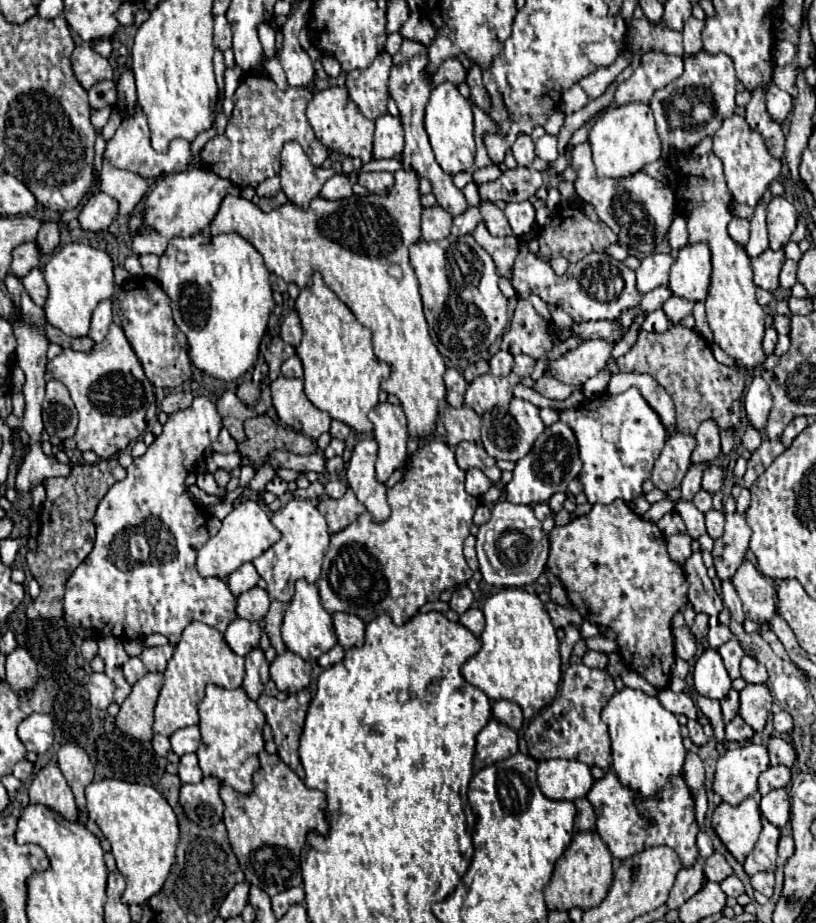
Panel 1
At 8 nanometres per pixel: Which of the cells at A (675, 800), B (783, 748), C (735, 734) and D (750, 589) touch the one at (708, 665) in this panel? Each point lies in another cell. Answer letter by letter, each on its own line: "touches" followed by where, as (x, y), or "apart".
A: apart
B: apart
C: apart
D: apart

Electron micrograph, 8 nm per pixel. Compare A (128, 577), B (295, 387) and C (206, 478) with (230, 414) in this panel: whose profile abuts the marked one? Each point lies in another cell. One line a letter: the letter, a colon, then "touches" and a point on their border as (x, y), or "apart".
A: touches (218, 414)
B: touches (270, 400)
C: apart

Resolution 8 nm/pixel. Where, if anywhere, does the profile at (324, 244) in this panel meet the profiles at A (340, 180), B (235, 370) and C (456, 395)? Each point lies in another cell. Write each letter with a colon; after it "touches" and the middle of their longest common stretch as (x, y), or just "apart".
A: touches (336, 199)
B: touches (245, 241)
C: touches (444, 383)

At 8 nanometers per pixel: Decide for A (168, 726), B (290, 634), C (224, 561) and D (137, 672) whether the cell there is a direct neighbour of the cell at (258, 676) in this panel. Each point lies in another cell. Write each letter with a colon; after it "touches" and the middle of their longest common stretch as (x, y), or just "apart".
A: touches (244, 671)
B: apart
C: apart
D: apart

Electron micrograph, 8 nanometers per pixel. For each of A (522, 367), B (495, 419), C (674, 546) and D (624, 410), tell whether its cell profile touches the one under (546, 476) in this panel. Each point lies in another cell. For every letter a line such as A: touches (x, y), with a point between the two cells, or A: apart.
A: apart
B: touches (532, 447)
C: apart
D: touches (576, 444)

